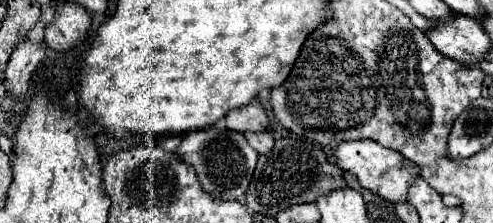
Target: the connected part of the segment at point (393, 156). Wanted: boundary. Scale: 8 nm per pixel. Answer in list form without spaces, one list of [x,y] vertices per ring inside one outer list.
[[[368,139],[366,141],[344,141],[336,149],[332,149],[332,155],[338,157],[338,167],[342,167],[344,171],[352,171],[364,189],[380,195],[384,201],[390,201],[390,203],[406,203],[410,183],[416,177],[420,177],[420,167],[416,163],[410,163],[398,151],[386,149]]]

